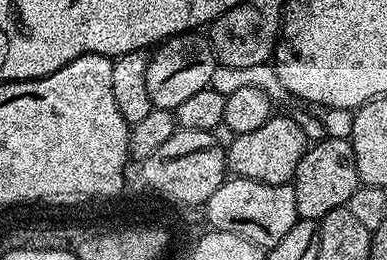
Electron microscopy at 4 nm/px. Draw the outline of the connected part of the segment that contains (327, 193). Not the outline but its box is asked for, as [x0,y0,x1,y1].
[290,136,362,222]

